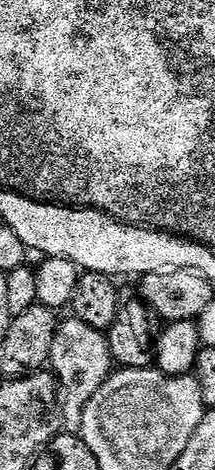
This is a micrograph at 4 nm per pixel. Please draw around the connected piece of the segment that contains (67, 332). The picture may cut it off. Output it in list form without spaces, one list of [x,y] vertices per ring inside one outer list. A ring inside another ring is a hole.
[[[77,319],[69,320],[63,320],[58,326],[48,365],[60,386],[60,417],[64,422],[65,432],[78,435],[82,432],[84,407],[111,375],[112,358],[110,342],[103,330],[88,327],[88,323]]]

